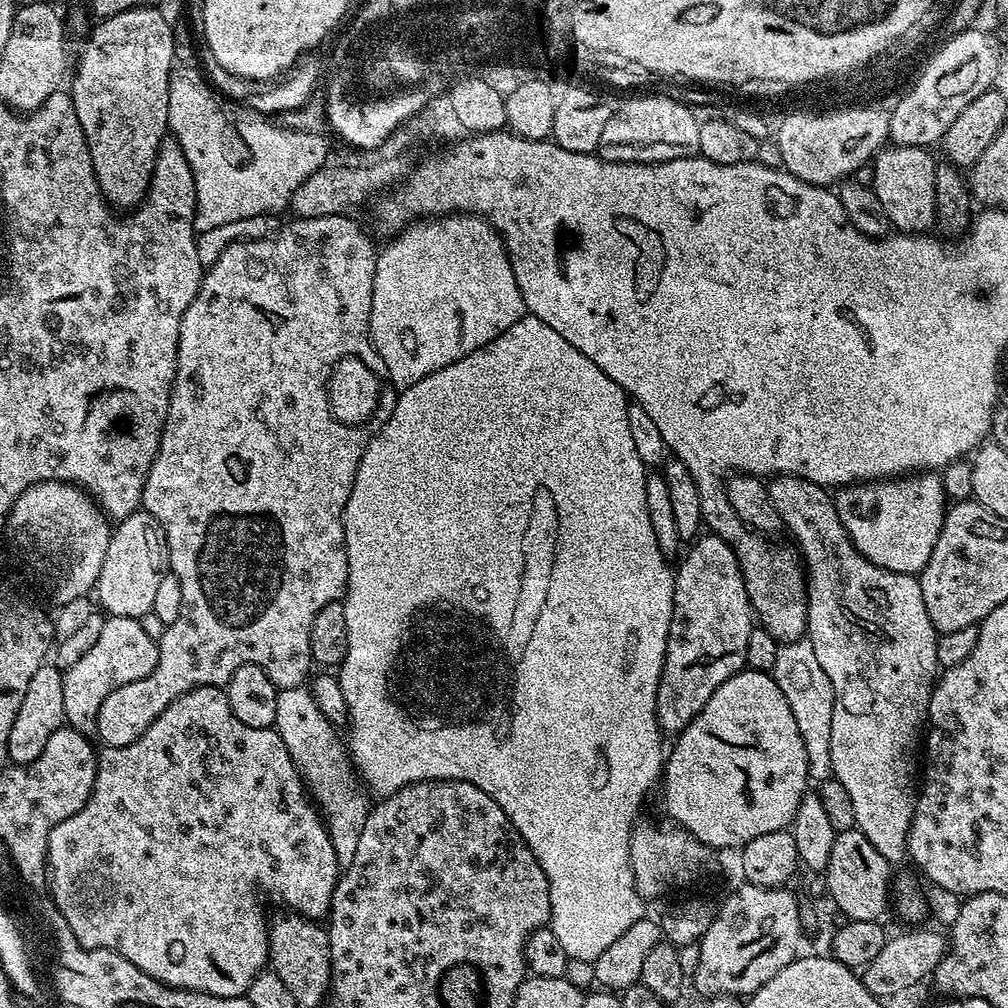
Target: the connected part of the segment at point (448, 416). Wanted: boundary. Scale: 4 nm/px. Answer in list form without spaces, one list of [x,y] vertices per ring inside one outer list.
[[[525,314],[521,320],[514,322],[510,330],[498,334],[486,346],[466,354],[458,362],[450,366],[442,366],[434,374],[414,382],[408,388],[403,389],[397,395],[396,405],[390,414],[390,418],[379,430],[372,435],[372,441],[362,454],[358,462],[358,474],[354,474],[354,486],[350,490],[350,498],[344,507],[344,541],[346,542],[346,558],[348,559],[348,590],[342,601],[346,610],[346,634],[348,635],[348,649],[346,658],[338,665],[338,679],[342,694],[345,696],[347,710],[346,724],[348,728],[348,740],[346,736],[346,751],[351,763],[357,769],[364,768],[363,783],[377,792],[377,797],[393,796],[399,788],[406,784],[422,784],[434,780],[461,780],[478,786],[478,790],[486,790],[498,806],[506,814],[506,818],[522,834],[526,846],[538,858],[542,870],[548,879],[550,886],[550,914],[552,915],[550,927],[558,946],[566,950],[569,961],[585,960],[594,961],[602,950],[626,934],[634,922],[638,922],[645,915],[645,897],[638,894],[632,863],[630,862],[630,846],[632,845],[632,833],[637,823],[636,815],[640,812],[640,803],[644,795],[651,788],[652,783],[661,779],[664,762],[666,759],[666,744],[662,739],[660,723],[656,717],[656,695],[658,694],[658,682],[662,678],[662,666],[666,658],[666,638],[670,634],[670,622],[674,610],[674,575],[673,565],[668,565],[669,557],[658,546],[658,538],[654,538],[654,528],[650,526],[650,510],[646,510],[646,467],[634,450],[633,439],[629,433],[627,421],[627,408],[629,397],[582,350],[574,350],[558,330],[550,330],[546,322],[542,322],[537,316]]]

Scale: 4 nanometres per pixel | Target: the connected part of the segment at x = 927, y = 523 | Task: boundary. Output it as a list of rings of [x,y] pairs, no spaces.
[[[925,470],[919,474],[850,484],[835,493],[834,501],[838,518],[852,544],[874,562],[874,566],[919,574],[926,562],[930,562],[946,511],[946,495],[939,475]]]

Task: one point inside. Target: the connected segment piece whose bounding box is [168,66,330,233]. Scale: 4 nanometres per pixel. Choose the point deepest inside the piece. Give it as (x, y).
(225, 192)

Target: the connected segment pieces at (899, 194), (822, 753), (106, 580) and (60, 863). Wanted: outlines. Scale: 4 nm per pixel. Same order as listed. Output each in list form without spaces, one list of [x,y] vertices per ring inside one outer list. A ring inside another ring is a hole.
[[[892,144],[876,153],[871,161],[872,193],[882,202],[882,210],[886,210],[889,225],[900,234],[924,234],[931,224],[937,223],[936,199],[934,198],[934,174],[937,157],[931,156],[928,148],[915,148]]]
[[[801,638],[791,640],[789,644],[780,644],[778,658],[770,675],[776,679],[778,690],[786,694],[786,702],[790,702],[790,711],[794,713],[794,722],[798,722],[798,734],[802,734],[802,746],[806,746],[809,777],[816,782],[833,779],[830,718],[834,714],[834,690],[822,666],[818,666],[818,658],[814,658],[814,650],[808,639]]]
[[[143,510],[131,512],[125,520],[119,521],[112,528],[112,537],[106,546],[106,562],[102,562],[102,570],[96,579],[95,599],[98,601],[98,604],[98,599],[100,599],[101,606],[99,604],[99,607],[108,616],[129,616],[139,620],[141,616],[152,611],[158,586],[161,585],[162,578],[169,570],[168,543],[166,542],[166,534],[162,530],[160,521],[154,519],[150,513]]]
[[[202,686],[191,688],[178,697],[148,727],[146,734],[138,738],[138,742],[121,748],[104,748],[99,753],[92,797],[85,802],[82,810],[78,810],[78,814],[66,818],[66,822],[58,822],[58,826],[50,830],[48,875],[50,888],[52,884],[51,903],[66,918],[74,938],[78,938],[82,946],[114,950],[122,954],[122,958],[134,962],[138,970],[169,984],[171,988],[230,998],[244,996],[250,982],[258,973],[265,971],[268,964],[270,920],[267,915],[264,917],[264,896],[277,896],[282,903],[288,904],[284,906],[301,916],[327,917],[342,869],[321,813],[314,807],[290,750],[286,750],[286,742],[282,742],[275,727],[259,728],[238,722],[238,718],[234,718],[234,710],[230,710],[227,691],[223,687]]]

